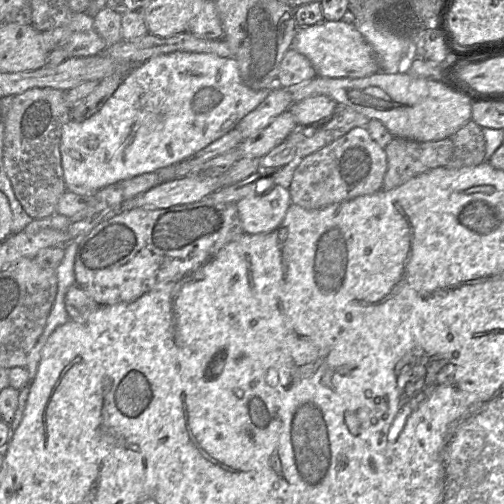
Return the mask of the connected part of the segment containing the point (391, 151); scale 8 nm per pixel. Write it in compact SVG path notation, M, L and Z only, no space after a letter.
M470 120L457 132L444 139L418 142L393 137L384 150L387 157L387 170L382 189L390 190L434 168L462 168L483 163L485 161L486 143L482 128Z

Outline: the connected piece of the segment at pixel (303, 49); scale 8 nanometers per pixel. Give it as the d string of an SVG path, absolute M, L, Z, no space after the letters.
M350 19L323 20L312 26L299 27L293 48L306 56L316 75L330 78L364 78L380 71L377 57Z

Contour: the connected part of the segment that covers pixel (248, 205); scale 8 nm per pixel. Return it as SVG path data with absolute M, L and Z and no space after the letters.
M276 185L270 192L242 198L236 205L244 233L269 233L283 221L291 205L290 191Z

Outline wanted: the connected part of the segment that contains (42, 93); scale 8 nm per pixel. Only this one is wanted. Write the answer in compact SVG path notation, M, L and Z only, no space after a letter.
M32 88L13 96L4 117L3 163L13 191L25 212L33 219L40 220L56 214L60 197L66 192L61 163L60 143L63 127L68 123L71 109L65 101L65 92L53 88Z

